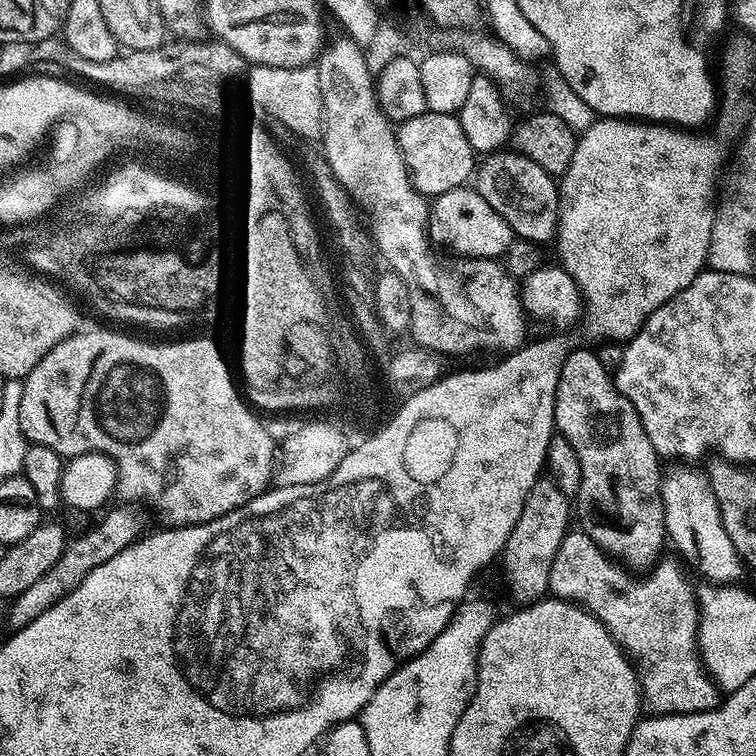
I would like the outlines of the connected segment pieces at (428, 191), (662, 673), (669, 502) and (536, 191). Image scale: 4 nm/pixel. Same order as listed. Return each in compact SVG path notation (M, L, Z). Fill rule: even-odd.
M427 111L403 121L395 135L412 184L426 198L441 196L446 194L446 190L463 188L473 179L478 156L472 151L462 130L459 115Z
M572 530L565 536L562 546L558 546L558 554L554 554L548 590L555 599L571 600L604 623L608 633L634 661L636 674L640 678L642 704L651 715L681 716L719 708L722 703L721 689L709 675L698 647L700 606L697 589L692 589L687 574L674 561L666 558L651 569L653 572L649 576L631 576L627 570L623 563L617 562L596 544L587 532Z
M672 472L663 477L660 485L664 503L664 531L667 539L716 586L732 586L746 575L746 565L726 534L718 498L707 475L698 472Z
M515 150L489 153L477 167L474 187L501 214L517 239L540 246L557 237L560 223L559 187L553 175L533 159Z

